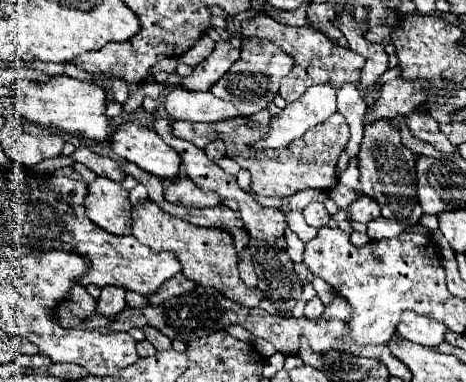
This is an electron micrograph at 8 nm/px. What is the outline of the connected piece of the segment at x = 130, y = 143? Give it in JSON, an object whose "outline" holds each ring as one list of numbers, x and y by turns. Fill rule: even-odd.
{"outline":[[121,123,113,133,111,147,121,159,135,163,143,171,161,179,177,177,181,169,181,157,177,151,163,143,163,139,153,129,141,123]]}

